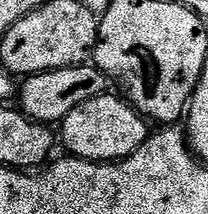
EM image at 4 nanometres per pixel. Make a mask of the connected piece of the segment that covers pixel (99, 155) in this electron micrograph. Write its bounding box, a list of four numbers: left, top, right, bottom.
[60,92,150,163]

